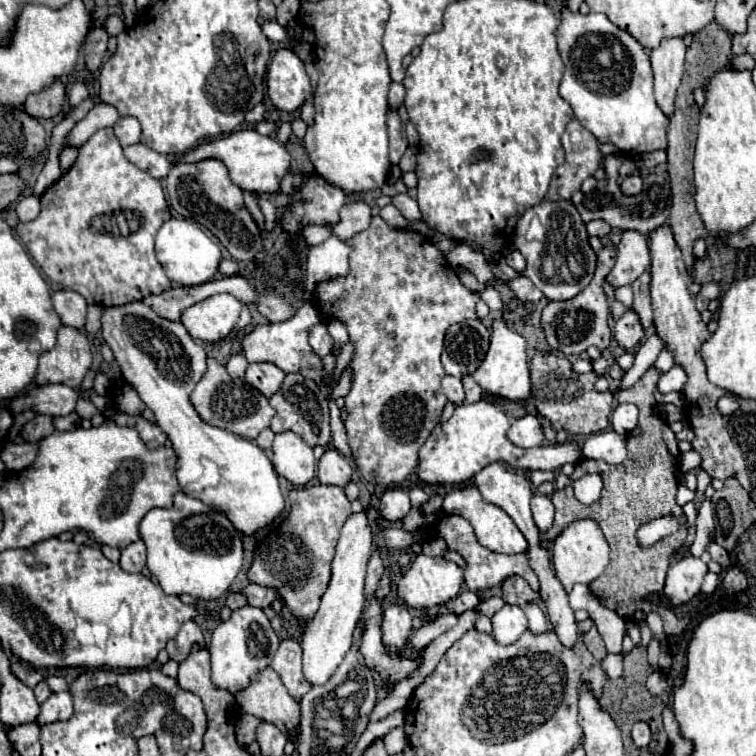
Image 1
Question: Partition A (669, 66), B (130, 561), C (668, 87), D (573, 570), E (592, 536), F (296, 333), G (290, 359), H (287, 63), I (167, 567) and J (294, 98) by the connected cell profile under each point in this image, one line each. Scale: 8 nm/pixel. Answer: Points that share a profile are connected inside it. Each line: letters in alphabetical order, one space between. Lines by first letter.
A C
B
D E
F G
H J
I

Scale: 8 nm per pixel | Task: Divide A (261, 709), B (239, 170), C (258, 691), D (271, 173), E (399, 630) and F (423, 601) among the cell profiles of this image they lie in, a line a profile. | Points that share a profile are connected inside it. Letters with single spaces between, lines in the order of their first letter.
A C
B D
E
F

